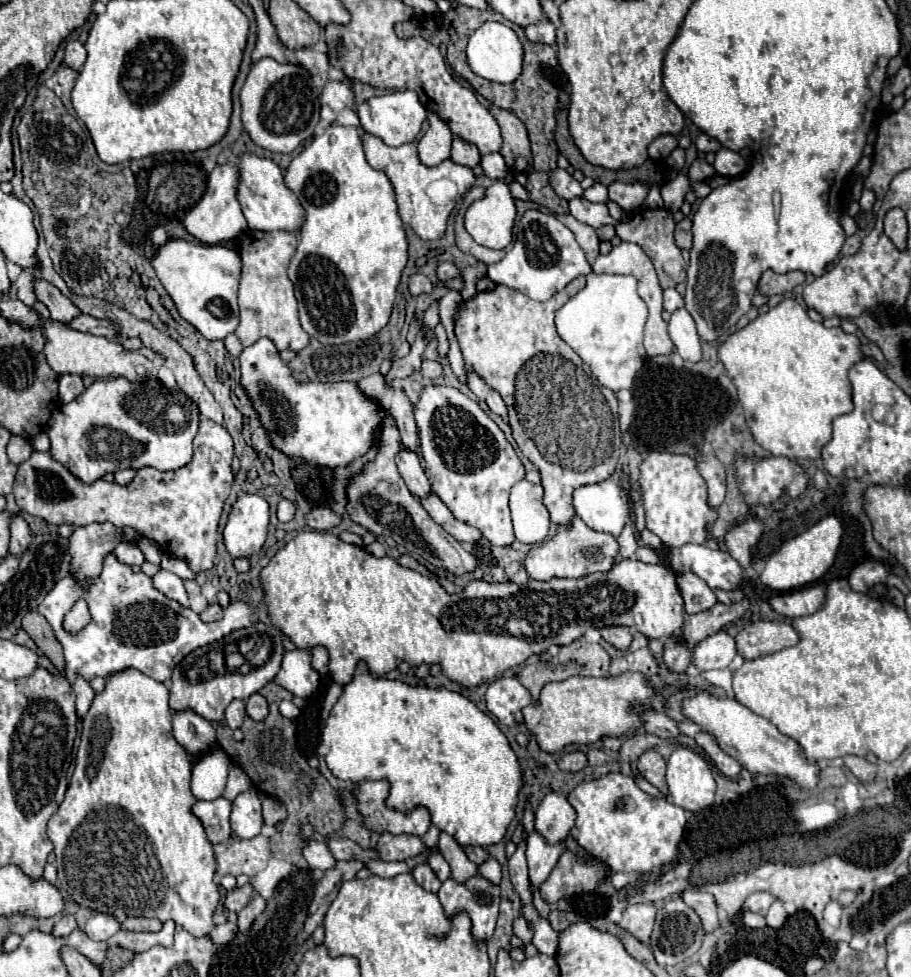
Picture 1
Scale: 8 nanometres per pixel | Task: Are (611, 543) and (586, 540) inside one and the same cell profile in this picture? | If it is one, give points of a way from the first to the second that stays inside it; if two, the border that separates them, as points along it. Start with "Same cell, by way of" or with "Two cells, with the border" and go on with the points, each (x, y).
Same cell, by way of (609, 540)

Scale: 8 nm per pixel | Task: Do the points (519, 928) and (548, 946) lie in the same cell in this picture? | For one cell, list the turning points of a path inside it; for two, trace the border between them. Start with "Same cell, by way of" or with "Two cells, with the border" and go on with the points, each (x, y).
Two cells, with the border (521, 915), (524, 916), (524, 918), (526, 918), (528, 924), (530, 925), (530, 928), (532, 928), (533, 930), (531, 942)

